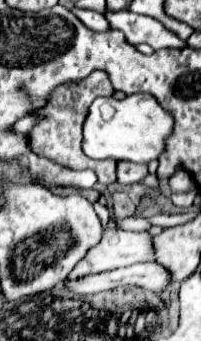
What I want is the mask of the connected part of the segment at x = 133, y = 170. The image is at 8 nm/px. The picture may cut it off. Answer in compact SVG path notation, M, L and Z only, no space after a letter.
M118 162L118 182L120 184L136 184L148 174L148 166L134 162Z

